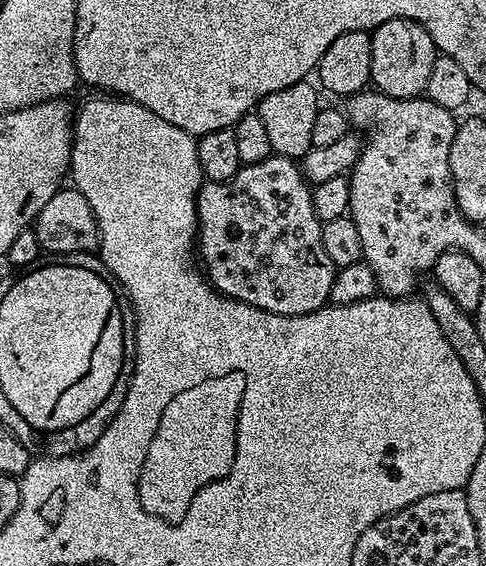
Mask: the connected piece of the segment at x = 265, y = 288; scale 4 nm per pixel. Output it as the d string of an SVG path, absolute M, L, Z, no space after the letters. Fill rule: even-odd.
M272 154L255 164L242 164L235 176L228 181L212 181L203 183L198 192L198 235L196 237L196 252L200 257L201 267L204 275L217 292L231 296L234 300L244 302L248 306L256 306L260 310L268 310L272 314L281 316L299 316L315 312L318 308L327 307L334 273L336 271L332 258L324 251L322 241L323 221L319 220L316 210L312 206L312 188L308 183L298 160L290 160L286 156Z

